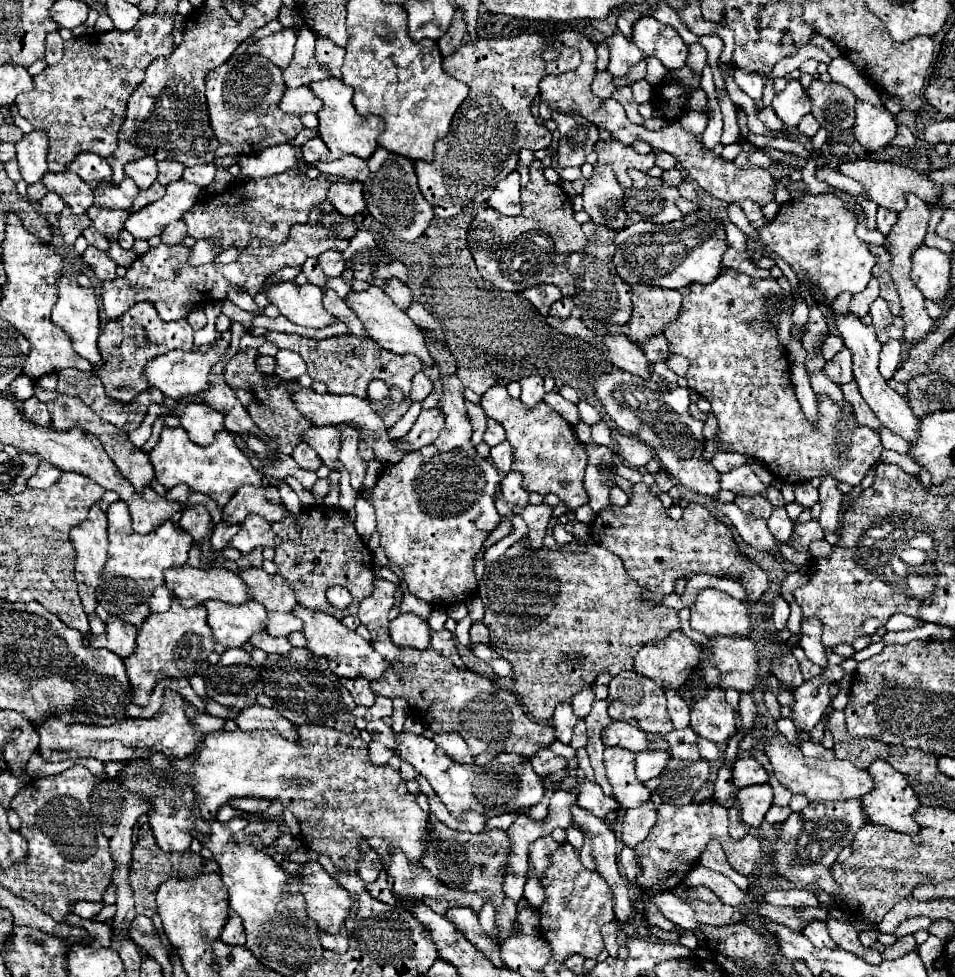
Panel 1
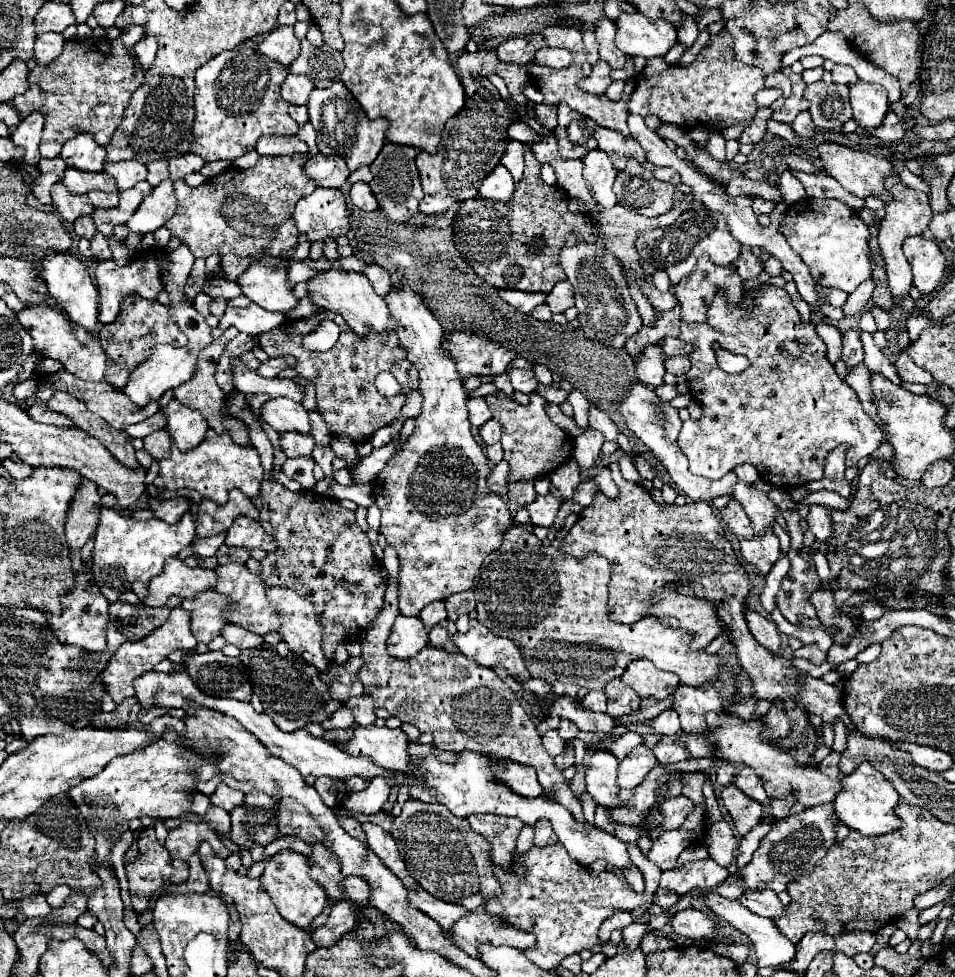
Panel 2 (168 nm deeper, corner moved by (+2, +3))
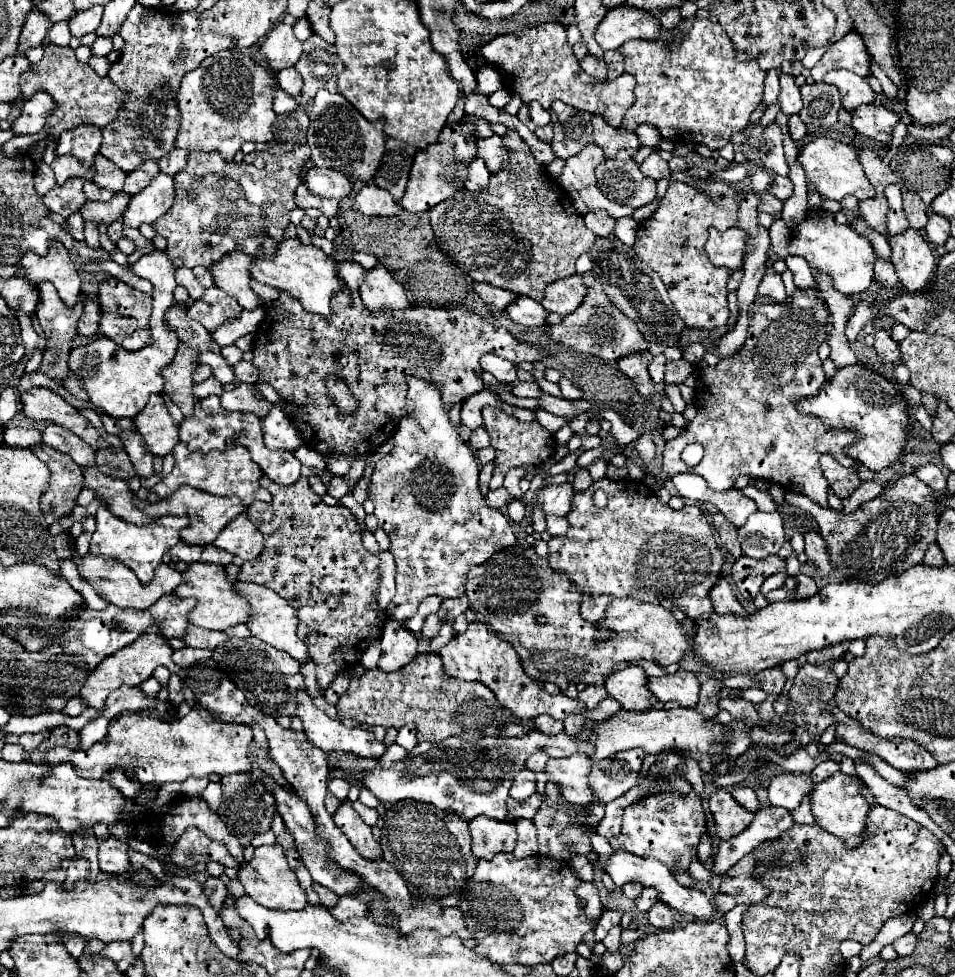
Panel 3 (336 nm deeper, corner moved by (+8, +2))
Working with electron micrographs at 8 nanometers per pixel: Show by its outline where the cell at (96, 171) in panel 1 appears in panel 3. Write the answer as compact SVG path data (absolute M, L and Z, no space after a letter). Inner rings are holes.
M83 124L83 126L77 126L75 130L61 134L61 142L59 142L55 154L57 156L71 154L83 166L93 168L93 158L99 152L99 146L101 146L101 130L97 126Z

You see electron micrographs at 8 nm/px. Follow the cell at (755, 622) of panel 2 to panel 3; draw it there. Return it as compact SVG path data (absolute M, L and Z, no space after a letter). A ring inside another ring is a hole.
M721 578L713 590L711 590L711 600L713 600L713 608L717 614L725 616L725 614L733 614L733 616L749 616L745 612L745 608L739 604L739 600L735 598L729 582L725 578Z

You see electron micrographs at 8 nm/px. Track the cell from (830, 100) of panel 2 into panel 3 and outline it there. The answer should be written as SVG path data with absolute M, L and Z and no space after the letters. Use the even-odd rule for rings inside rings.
M825 82L805 84L801 86L801 96L803 96L803 108L799 116L805 124L823 128L831 128L833 124L837 124L837 112L841 110L837 86Z

